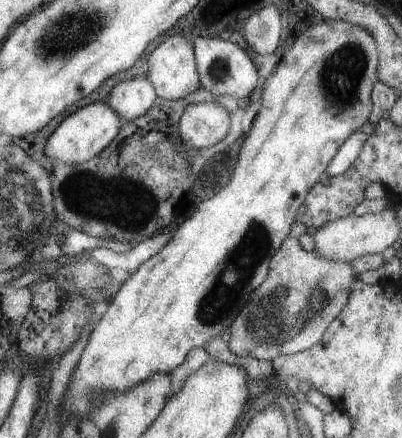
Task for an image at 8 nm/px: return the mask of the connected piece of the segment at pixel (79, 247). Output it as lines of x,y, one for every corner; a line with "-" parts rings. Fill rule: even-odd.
70,227
62,235
65,239
61,243
59,242
59,246
66,256
76,255
84,251
88,252
89,250
93,251
102,247
118,253
132,249
132,245
114,241
115,238
98,238

